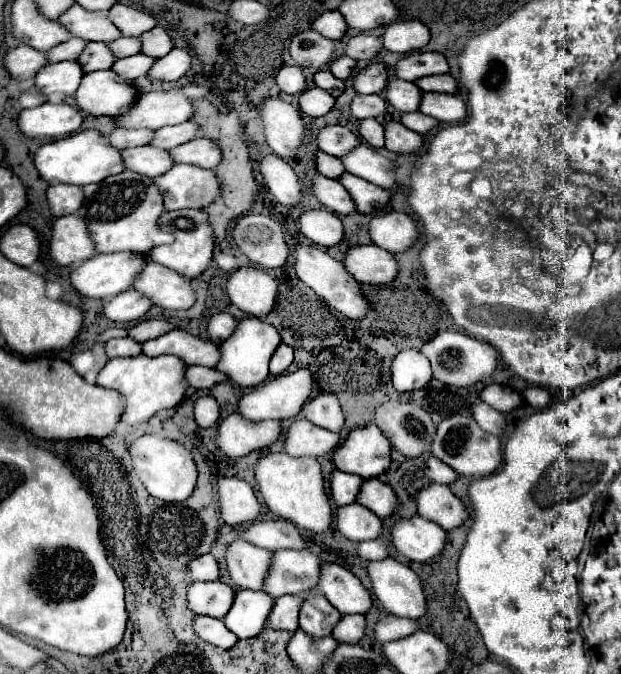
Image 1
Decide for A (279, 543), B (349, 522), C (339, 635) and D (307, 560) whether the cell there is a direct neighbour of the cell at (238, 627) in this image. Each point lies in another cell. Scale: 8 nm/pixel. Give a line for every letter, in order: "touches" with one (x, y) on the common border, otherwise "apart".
A: apart
B: apart
C: apart
D: touches (269, 594)

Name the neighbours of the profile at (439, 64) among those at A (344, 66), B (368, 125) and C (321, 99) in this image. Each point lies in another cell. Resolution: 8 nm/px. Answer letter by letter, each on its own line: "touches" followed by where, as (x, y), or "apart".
A: apart
B: apart
C: apart

